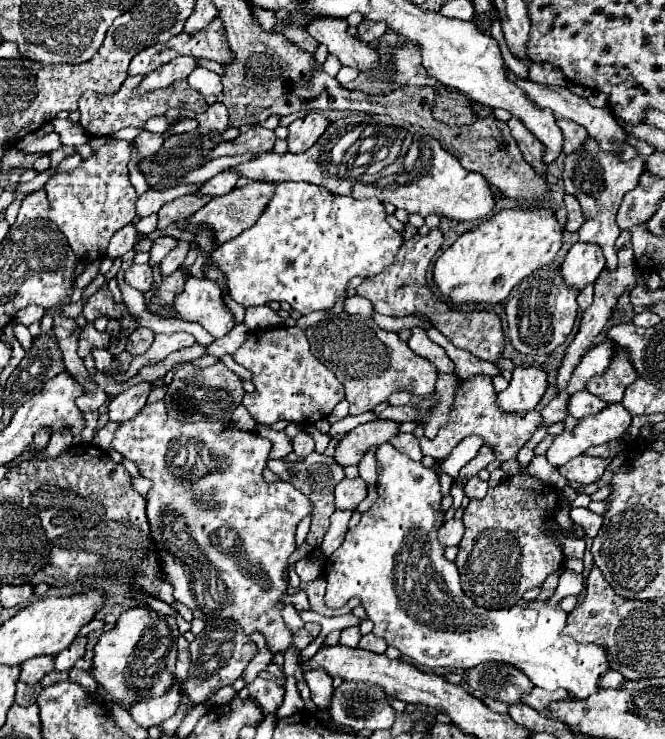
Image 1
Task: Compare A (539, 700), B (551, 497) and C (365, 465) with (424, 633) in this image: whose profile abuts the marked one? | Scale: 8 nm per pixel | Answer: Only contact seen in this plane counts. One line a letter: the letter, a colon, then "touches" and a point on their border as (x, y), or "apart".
A: touches (554, 689)
B: touches (472, 599)
C: touches (377, 465)

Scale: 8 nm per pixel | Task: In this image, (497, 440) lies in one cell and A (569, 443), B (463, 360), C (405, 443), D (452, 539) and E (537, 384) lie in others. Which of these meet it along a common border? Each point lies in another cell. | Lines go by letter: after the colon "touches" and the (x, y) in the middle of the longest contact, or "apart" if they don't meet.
A: apart
B: touches (476, 375)
C: touches (418, 444)
D: apart
E: touches (509, 411)

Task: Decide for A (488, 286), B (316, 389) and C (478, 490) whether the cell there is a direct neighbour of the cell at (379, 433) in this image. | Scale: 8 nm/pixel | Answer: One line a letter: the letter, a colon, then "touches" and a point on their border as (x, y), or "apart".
A: apart
B: apart
C: apart

